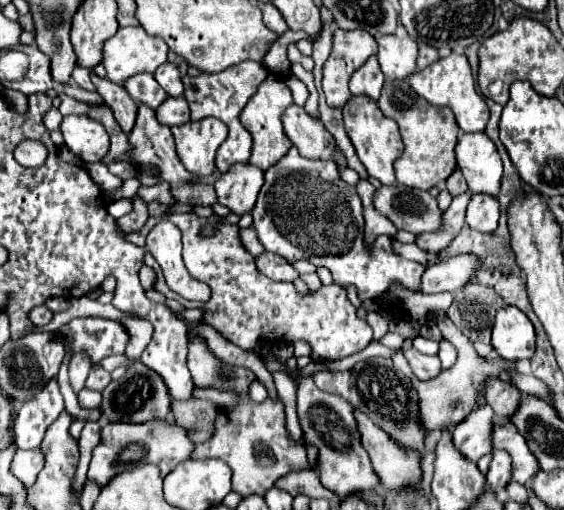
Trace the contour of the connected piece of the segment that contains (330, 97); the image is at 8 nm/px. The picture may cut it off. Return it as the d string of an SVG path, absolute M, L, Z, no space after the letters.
M337 28L333 32L333 50L331 50L329 60L323 66L323 92L325 92L327 104L331 108L339 108L341 110L353 98L353 94L349 92L349 86L347 86L349 78L373 54L377 54L377 42L365 30L341 30L341 28Z

